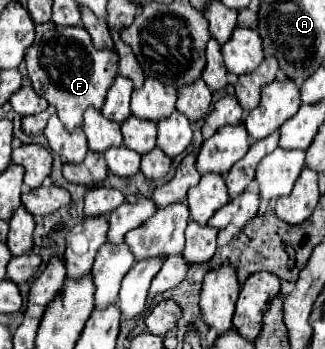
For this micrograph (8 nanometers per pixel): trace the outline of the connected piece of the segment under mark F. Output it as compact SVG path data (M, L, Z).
M67 27L67 29L53 29L47 31L41 39L39 45L33 45L27 49L25 55L25 63L27 63L27 71L29 71L29 79L31 85L35 89L37 95L45 97L49 101L49 105L53 105L57 109L57 115L61 119L61 123L65 125L65 129L73 131L77 127L83 125L83 113L87 107L95 107L97 111L103 107L105 103L105 95L109 91L109 87L113 85L117 73L117 61L119 55L115 51L109 49L95 49L91 43L91 37L87 33L85 27Z

